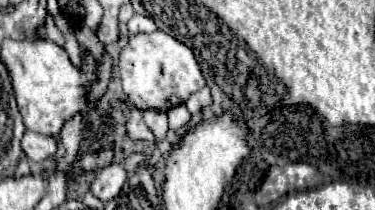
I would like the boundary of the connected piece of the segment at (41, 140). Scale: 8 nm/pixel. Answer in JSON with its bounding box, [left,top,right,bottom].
[22,130,58,162]

